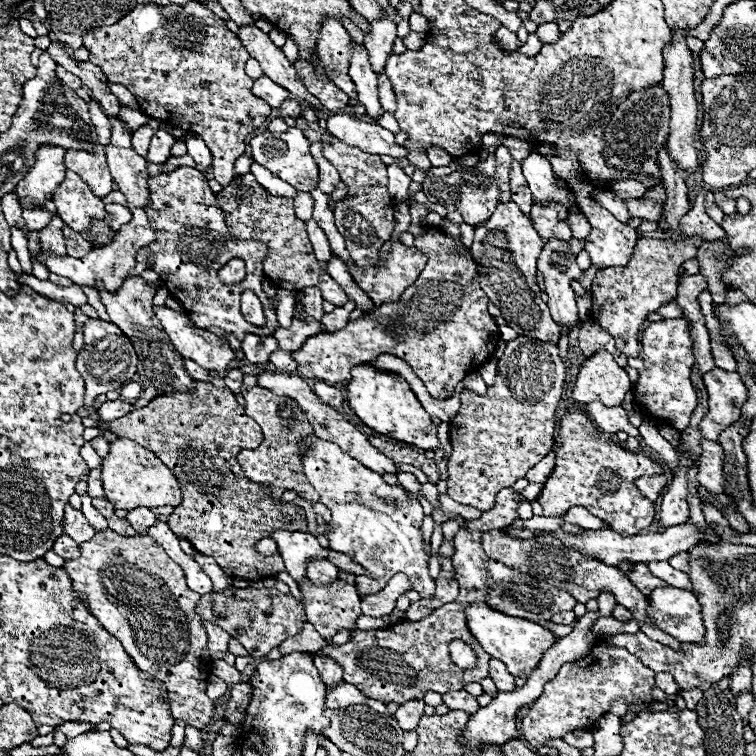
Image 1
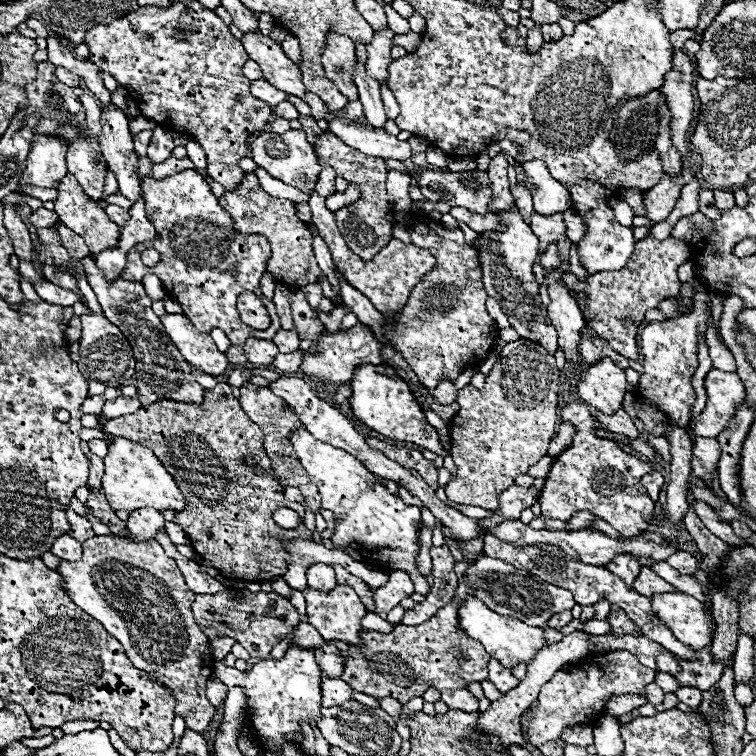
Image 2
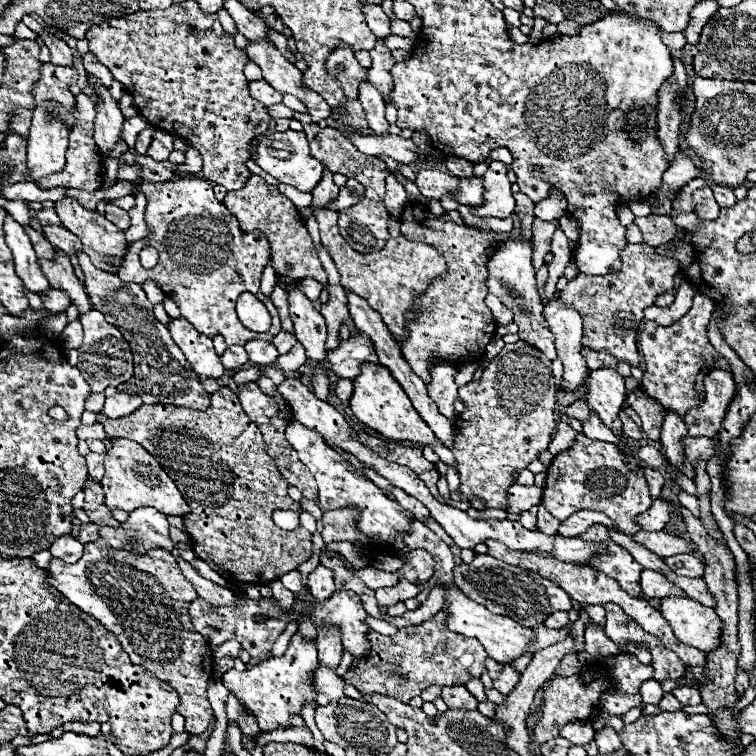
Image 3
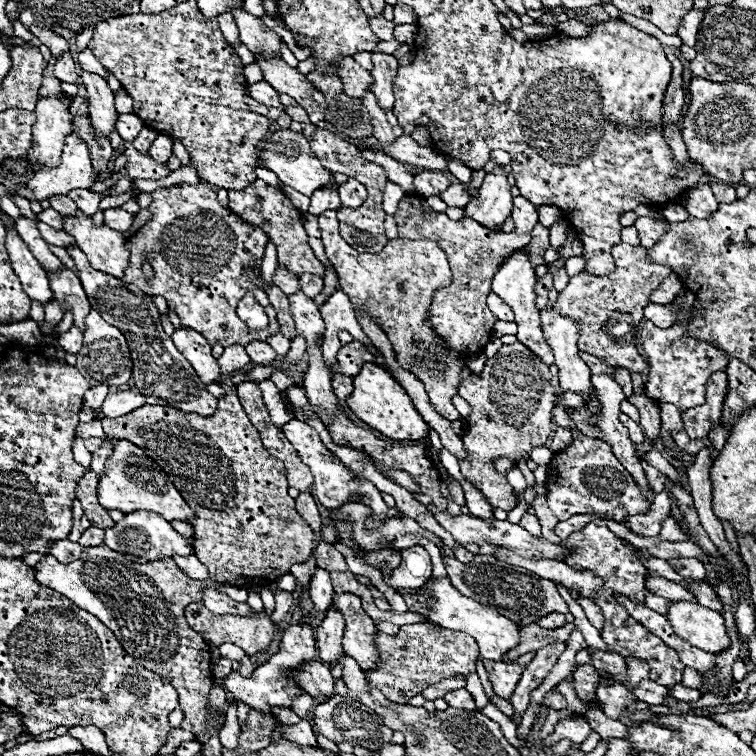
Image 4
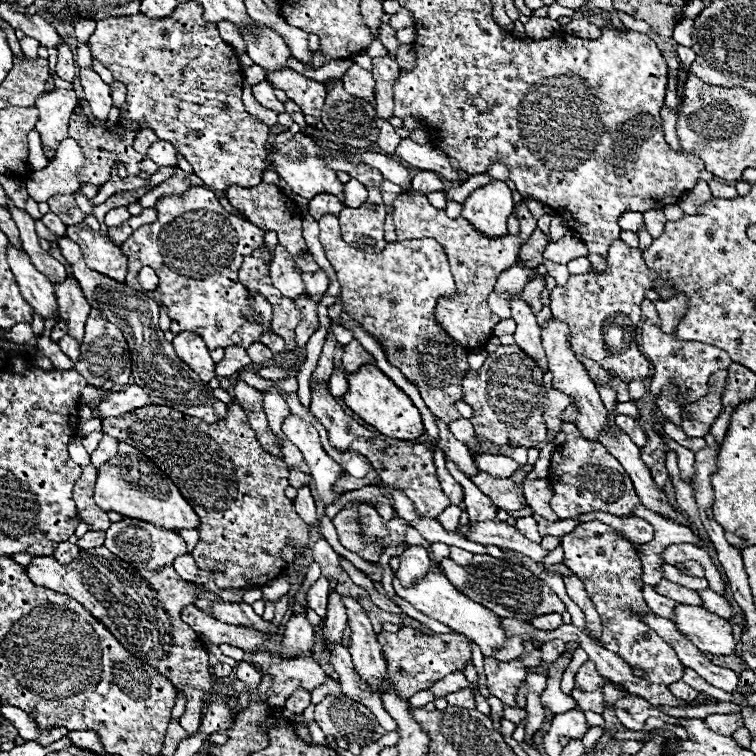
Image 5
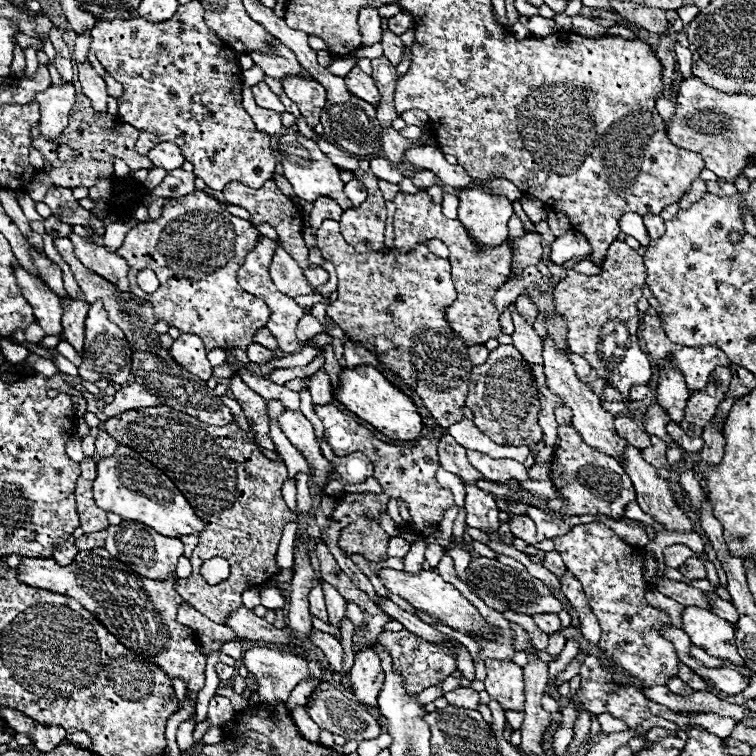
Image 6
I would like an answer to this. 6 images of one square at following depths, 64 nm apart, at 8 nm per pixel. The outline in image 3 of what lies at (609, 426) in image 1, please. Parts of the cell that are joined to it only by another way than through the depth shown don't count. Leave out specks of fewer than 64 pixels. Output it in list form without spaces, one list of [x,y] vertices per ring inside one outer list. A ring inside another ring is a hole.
[[[620,412],[618,414],[618,418],[622,420],[622,432],[628,436],[628,438],[634,438],[634,440],[640,440],[642,438],[642,432],[640,432],[640,428],[628,418],[628,414],[626,412]]]

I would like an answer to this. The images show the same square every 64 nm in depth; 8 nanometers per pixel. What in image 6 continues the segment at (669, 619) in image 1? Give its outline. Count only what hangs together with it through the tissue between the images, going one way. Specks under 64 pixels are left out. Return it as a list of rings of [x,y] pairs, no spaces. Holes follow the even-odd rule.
[[[686,606],[682,610],[682,630],[690,636],[694,646],[706,650],[710,656],[730,660],[734,666],[744,666],[744,660],[738,656],[734,646],[732,624],[710,610]]]

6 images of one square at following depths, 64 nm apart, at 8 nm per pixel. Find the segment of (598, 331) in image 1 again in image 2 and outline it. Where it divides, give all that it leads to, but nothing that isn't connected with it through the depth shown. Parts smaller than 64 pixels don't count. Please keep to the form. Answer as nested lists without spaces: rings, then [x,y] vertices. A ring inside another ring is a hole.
[[[582,328],[582,334],[580,334],[580,346],[578,346],[582,358],[588,362],[588,364],[594,364],[598,360],[602,360],[604,356],[612,358],[620,368],[628,368],[628,358],[620,356],[618,352],[612,350],[612,346],[608,344],[608,340],[604,338],[594,338],[592,330],[590,328]]]

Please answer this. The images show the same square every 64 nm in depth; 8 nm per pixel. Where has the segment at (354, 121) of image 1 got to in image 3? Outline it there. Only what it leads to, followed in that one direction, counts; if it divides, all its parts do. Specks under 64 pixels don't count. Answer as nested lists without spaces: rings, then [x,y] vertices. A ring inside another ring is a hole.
[[[350,132],[344,136],[366,156],[378,156],[378,158],[390,156],[402,164],[416,162],[418,158],[418,152],[410,138],[400,138],[396,134],[376,136],[376,134],[360,134],[360,132]]]

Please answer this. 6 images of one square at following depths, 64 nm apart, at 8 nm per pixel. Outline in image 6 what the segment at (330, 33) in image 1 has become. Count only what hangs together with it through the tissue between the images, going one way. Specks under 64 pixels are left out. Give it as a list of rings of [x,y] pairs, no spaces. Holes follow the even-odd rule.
[[[354,66],[350,70],[350,74],[344,76],[344,80],[346,80],[348,92],[352,92],[354,96],[370,102],[372,106],[380,104],[380,94],[378,94],[378,88],[374,86],[372,76],[368,76],[366,72],[362,72],[358,66]]]

